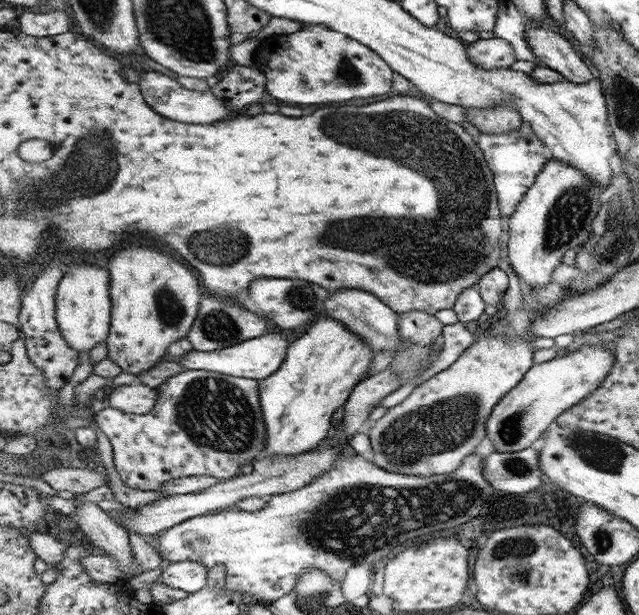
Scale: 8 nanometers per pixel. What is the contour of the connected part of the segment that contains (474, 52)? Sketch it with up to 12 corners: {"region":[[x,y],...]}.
{"region":[[480,39],[467,48],[480,69],[500,69],[517,61],[512,45]]}

